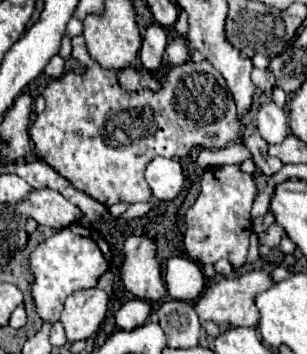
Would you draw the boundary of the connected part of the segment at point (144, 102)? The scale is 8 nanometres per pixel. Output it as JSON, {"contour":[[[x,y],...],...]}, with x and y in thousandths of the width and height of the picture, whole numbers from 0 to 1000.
{"contour":[[[267,102],[235,107],[235,158],[280,186],[280,203],[274,209],[215,203],[195,220],[176,220],[150,237],[143,282],[150,288],[163,282],[163,294],[150,294],[143,316],[124,322],[117,339],[98,350],[98,395],[111,407],[117,441],[130,441],[137,458],[169,469],[241,531],[332,571],[339,582],[365,582],[397,565],[404,571],[489,565],[495,554],[482,548],[476,508],[463,497],[476,463],[508,441],[599,446],[632,412],[710,424],[749,401],[795,401],[795,412],[808,412],[808,424],[821,429],[834,463],[853,475],[860,497],[893,497],[919,475],[919,458],[906,446],[879,446],[866,435],[866,395],[840,379],[840,362],[827,350],[788,345],[769,311],[762,271],[749,266],[743,243],[730,243],[736,237],[730,215],[678,169],[658,169],[651,181],[612,169],[599,181],[554,186],[521,249],[502,260],[489,249],[423,260],[391,243],[378,198],[313,186],[319,175],[287,153]]]}

